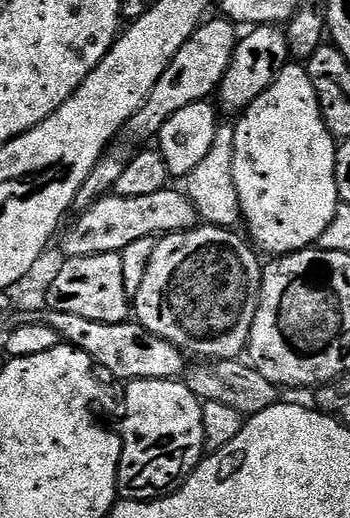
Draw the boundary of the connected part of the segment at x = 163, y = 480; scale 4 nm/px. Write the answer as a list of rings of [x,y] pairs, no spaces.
[[[133,379],[126,384],[127,396],[123,399],[123,407],[127,412],[123,415],[123,431],[121,430],[121,438],[123,448],[121,449],[121,461],[119,462],[119,472],[117,473],[117,495],[123,501],[154,501],[170,496],[171,492],[178,491],[182,483],[185,483],[194,475],[195,468],[200,466],[201,460],[205,455],[203,442],[205,441],[205,425],[201,425],[201,413],[203,412],[203,403],[199,398],[187,388],[186,382],[174,379]]]

